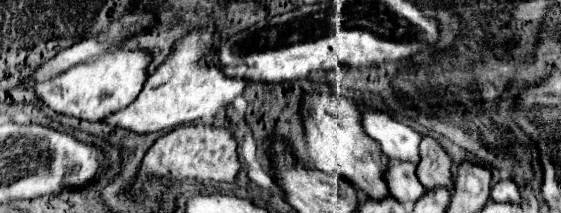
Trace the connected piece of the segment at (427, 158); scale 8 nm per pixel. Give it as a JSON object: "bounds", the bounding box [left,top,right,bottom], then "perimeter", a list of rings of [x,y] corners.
{"bounds":[416,136,454,190],"perimeter":[[[422,136],[420,156],[422,156],[422,160],[416,168],[416,176],[424,184],[424,188],[428,188],[428,190],[438,188],[438,186],[452,188],[452,184],[454,184],[454,162],[434,138]]]}

